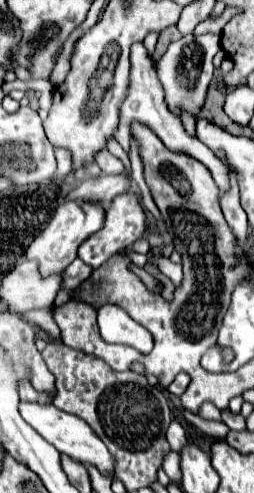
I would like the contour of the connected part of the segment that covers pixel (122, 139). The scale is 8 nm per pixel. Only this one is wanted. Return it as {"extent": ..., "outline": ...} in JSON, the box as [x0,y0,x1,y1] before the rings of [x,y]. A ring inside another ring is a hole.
{"extent":[116,43,228,191],"outline":[[[134,43],[132,45],[132,51],[130,51],[130,81],[128,81],[128,97],[126,101],[122,103],[122,109],[120,109],[120,127],[116,131],[116,141],[121,145],[126,153],[130,153],[130,119],[136,119],[140,123],[146,123],[162,141],[168,149],[172,151],[184,151],[188,155],[192,155],[194,159],[198,159],[200,163],[204,163],[216,185],[220,187],[220,191],[226,191],[228,189],[228,169],[220,163],[220,159],[204,145],[200,143],[196,137],[190,137],[184,127],[182,127],[182,121],[178,117],[174,117],[168,107],[166,107],[166,101],[164,101],[164,91],[160,89],[160,81],[156,77],[156,71],[154,71],[154,61],[150,57],[150,53],[146,51],[144,43]]]}

